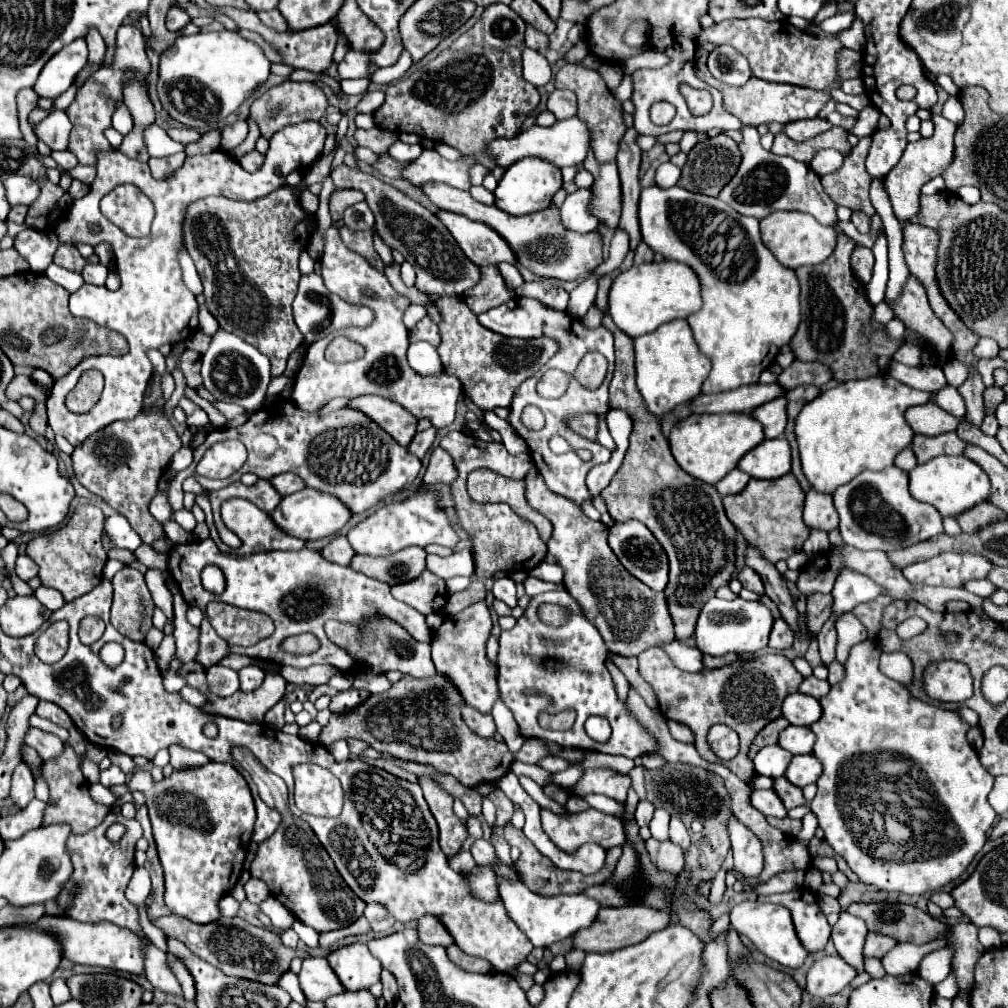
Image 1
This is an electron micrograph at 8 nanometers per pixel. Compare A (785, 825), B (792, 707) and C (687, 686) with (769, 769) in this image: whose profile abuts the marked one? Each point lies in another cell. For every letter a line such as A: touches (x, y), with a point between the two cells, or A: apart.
A: apart
B: apart
C: touches (754, 767)

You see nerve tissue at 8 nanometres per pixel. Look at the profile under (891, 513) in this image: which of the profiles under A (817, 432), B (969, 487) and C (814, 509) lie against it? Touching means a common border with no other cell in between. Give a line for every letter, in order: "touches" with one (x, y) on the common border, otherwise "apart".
A: touches (860, 473)
B: touches (920, 500)
C: touches (836, 510)

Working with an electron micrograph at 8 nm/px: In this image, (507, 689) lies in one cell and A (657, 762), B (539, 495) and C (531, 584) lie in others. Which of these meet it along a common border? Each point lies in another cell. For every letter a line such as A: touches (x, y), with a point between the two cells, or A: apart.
A: touches (648, 753)
B: touches (588, 620)
C: touches (548, 591)

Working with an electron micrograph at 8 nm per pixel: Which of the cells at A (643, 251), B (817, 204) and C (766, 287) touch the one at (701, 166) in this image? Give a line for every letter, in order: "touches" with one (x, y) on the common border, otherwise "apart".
A: apart
B: touches (735, 173)
C: touches (696, 192)

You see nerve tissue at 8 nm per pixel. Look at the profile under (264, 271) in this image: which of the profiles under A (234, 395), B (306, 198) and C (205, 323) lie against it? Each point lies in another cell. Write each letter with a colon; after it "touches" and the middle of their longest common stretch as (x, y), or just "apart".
A: touches (250, 345)
B: touches (303, 208)
C: touches (210, 310)

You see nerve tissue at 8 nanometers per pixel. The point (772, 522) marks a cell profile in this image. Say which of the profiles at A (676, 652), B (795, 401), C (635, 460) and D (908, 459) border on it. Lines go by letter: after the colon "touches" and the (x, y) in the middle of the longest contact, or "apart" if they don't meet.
A: apart
B: apart
C: touches (726, 514)
D: apart

